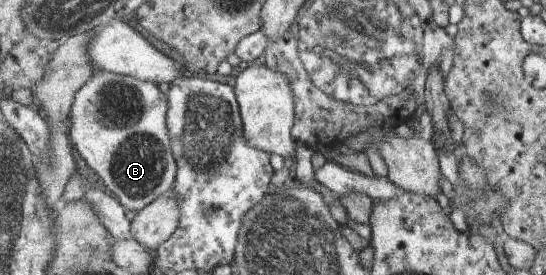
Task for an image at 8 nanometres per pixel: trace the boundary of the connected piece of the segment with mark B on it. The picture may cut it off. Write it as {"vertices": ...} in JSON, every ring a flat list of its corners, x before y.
{"vertices":[[99,70,78,90,72,106,71,129,68,135,84,161,98,174,107,191,128,210,136,213,156,202,177,183,177,160,171,148,166,114,168,97,158,83]]}

